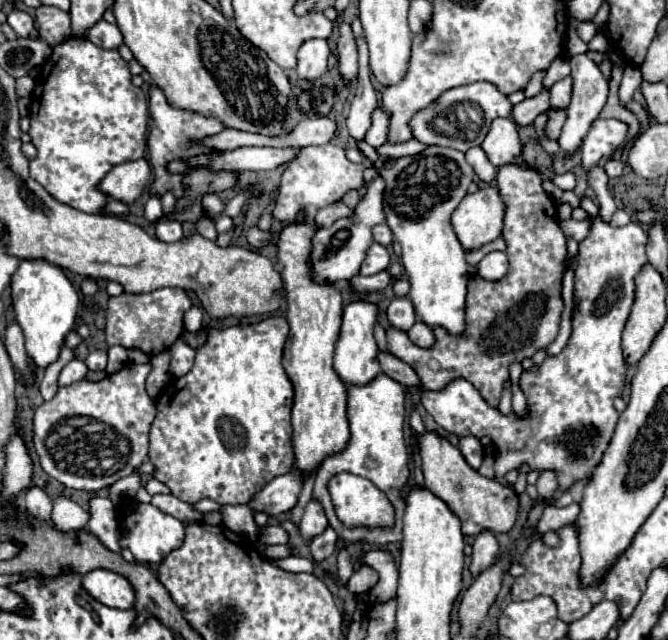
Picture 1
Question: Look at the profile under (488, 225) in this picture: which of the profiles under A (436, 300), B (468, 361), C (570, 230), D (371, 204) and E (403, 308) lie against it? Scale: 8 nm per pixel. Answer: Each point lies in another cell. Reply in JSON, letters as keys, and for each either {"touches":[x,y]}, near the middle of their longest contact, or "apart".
{"A":{"touches":[453,227]},"B":{"touches":[503,207]},"C":"apart","D":"apart","E":"apart"}

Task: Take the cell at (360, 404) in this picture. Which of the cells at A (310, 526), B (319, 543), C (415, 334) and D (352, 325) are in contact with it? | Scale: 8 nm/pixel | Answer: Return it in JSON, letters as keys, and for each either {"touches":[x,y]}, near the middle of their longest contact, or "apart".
{"A":{"touches":[322,510]},"B":{"touches":[336,533]},"C":"apart","D":{"touches":[364,384]}}

